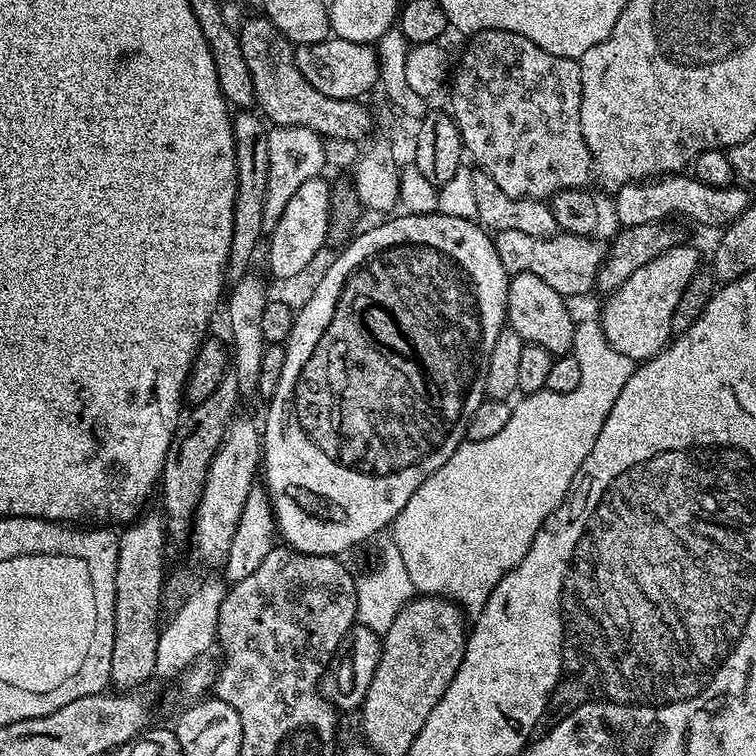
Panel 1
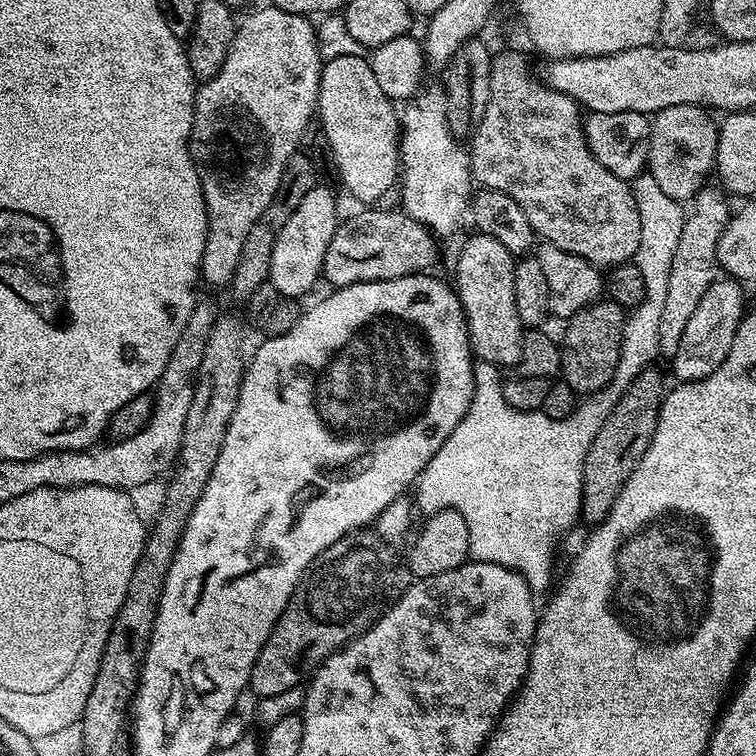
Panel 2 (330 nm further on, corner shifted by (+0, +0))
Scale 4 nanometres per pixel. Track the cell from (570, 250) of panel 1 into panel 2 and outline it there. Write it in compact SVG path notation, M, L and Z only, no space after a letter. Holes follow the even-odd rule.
M360 210L353 220L348 220L339 225L330 238L330 246L326 250L324 270L322 273L325 281L332 283L333 289L345 288L358 282L374 282L375 280L389 280L390 278L402 278L403 276L415 276L421 270L432 270L436 264L437 237L423 228L417 220L404 215L403 211L396 212L372 212L376 210Z

